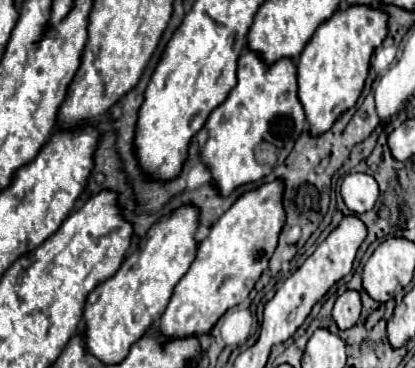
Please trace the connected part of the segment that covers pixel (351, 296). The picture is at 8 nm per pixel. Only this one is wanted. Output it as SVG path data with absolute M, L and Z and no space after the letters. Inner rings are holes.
M344 291L336 303L334 303L334 311L332 311L332 321L336 323L336 327L340 331L350 329L356 325L358 317L362 311L362 303L356 291Z

